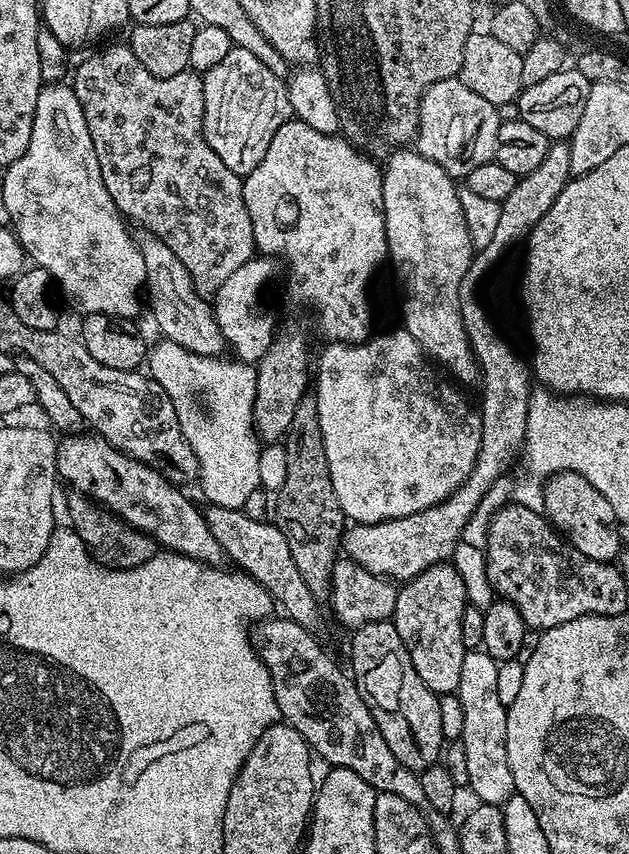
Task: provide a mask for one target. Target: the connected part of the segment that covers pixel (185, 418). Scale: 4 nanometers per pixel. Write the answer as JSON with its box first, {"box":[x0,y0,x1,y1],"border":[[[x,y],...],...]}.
{"box":[146,339,261,509],"border":[[[159,339],[146,356],[148,374],[164,390],[174,404],[182,426],[183,436],[189,442],[192,451],[199,462],[197,472],[198,484],[202,486],[205,501],[226,509],[243,509],[250,494],[259,491],[260,477],[258,458],[261,443],[253,426],[254,394],[257,390],[257,376],[253,365],[243,364],[237,360],[226,363],[221,357],[198,355],[176,342]]]}

